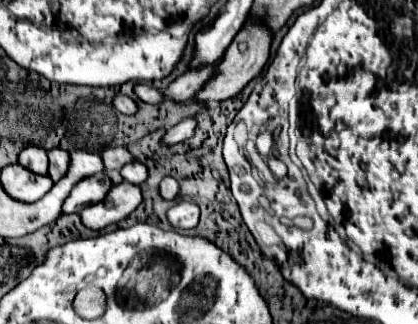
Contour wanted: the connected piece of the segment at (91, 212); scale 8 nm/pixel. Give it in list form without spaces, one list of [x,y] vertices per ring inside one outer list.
[[[121,182],[113,186],[105,200],[87,206],[81,212],[81,220],[85,220],[85,226],[91,230],[103,230],[109,224],[115,224],[123,218],[127,218],[143,200],[141,186],[131,182]]]

